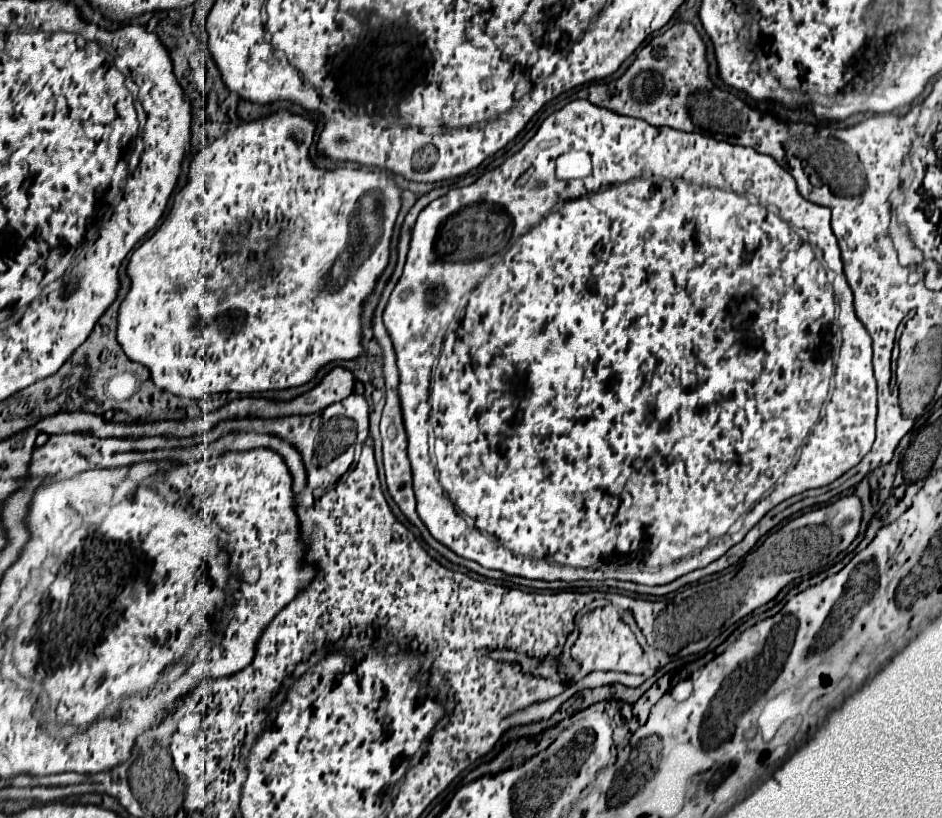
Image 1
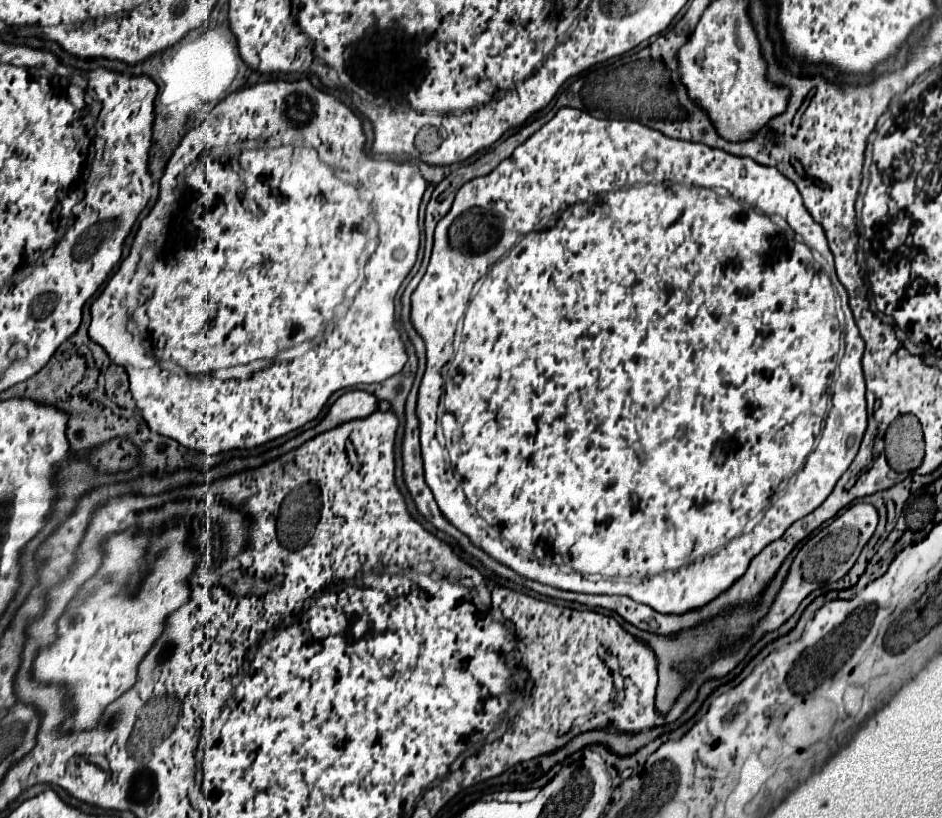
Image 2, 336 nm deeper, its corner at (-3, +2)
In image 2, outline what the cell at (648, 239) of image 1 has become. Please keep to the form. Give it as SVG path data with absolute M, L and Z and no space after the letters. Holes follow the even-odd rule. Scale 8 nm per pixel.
M563 107L489 175L467 181L457 191L451 211L441 217L435 227L429 267L411 295L411 325L426 347L426 369L416 408L424 478L443 517L491 559L525 579L577 593L627 595L633 597L633 601L651 605L659 613L685 613L709 603L725 591L745 573L753 555L769 541L781 537L793 521L809 515L829 497L839 477L855 459L867 429L865 377L861 367L865 343L853 321L847 291L839 283L825 231L807 213L793 181L785 179L775 167L765 167L749 157L735 157L703 143L669 139L639 121L595 119L581 109ZM543 217L549 217L549 225L535 229ZM483 275L481 289L469 301L475 283ZM461 317L462 342L452 359L454 335ZM450 360L449 375L444 383L440 372ZM442 387L445 387L445 411L441 427L445 447L441 447L435 437ZM771 497L779 499L751 531L745 531L747 523L771 503Z

